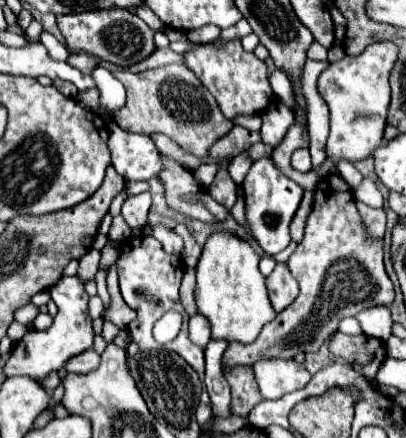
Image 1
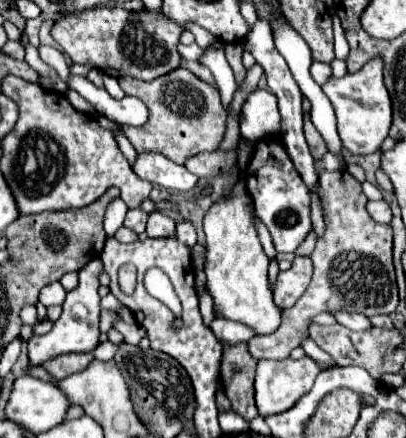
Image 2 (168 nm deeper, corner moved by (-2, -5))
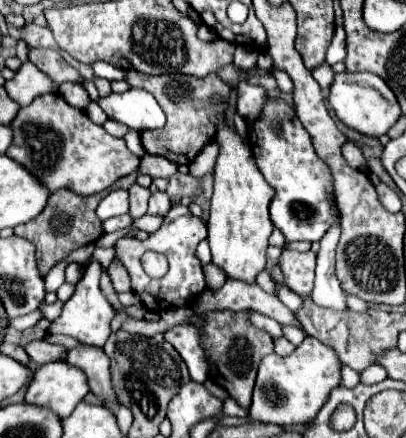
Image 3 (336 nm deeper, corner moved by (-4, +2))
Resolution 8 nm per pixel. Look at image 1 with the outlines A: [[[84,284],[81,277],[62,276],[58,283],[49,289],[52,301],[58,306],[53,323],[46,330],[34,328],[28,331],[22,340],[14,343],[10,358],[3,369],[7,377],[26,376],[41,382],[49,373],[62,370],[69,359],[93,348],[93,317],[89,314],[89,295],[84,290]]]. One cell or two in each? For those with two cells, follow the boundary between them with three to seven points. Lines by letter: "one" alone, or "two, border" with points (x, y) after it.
A: one

